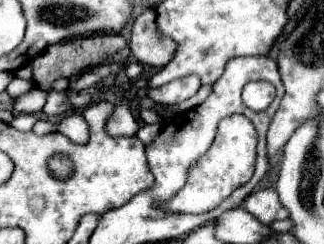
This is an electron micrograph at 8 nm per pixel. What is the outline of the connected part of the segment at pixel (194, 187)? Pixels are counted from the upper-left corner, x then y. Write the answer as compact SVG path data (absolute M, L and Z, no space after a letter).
M230 115L218 123L218 133L210 149L190 167L184 187L174 195L174 199L164 201L160 207L176 213L206 213L218 207L236 187L246 183L254 173L256 163L256 143L258 135L250 119L244 115Z

